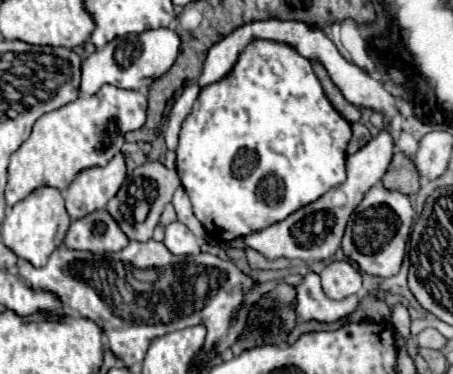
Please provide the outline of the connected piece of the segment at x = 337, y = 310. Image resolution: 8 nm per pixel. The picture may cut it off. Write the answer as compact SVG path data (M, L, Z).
M307 273L299 285L295 285L297 291L297 317L301 321L337 321L347 317L355 311L359 297L345 297L341 301L329 299L323 293L323 287L319 283L317 273Z

